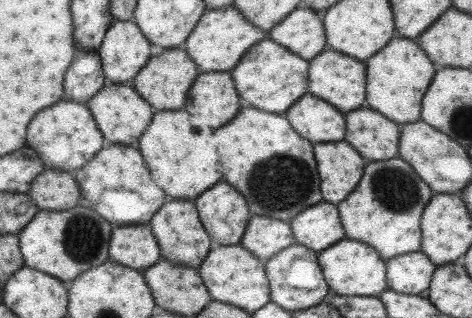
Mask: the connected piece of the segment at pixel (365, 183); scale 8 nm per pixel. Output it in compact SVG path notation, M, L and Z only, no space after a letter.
M398 156L392 160L369 161L365 166L358 186L337 205L343 238L357 240L374 248L384 262L420 251L420 218L433 193L412 167Z

